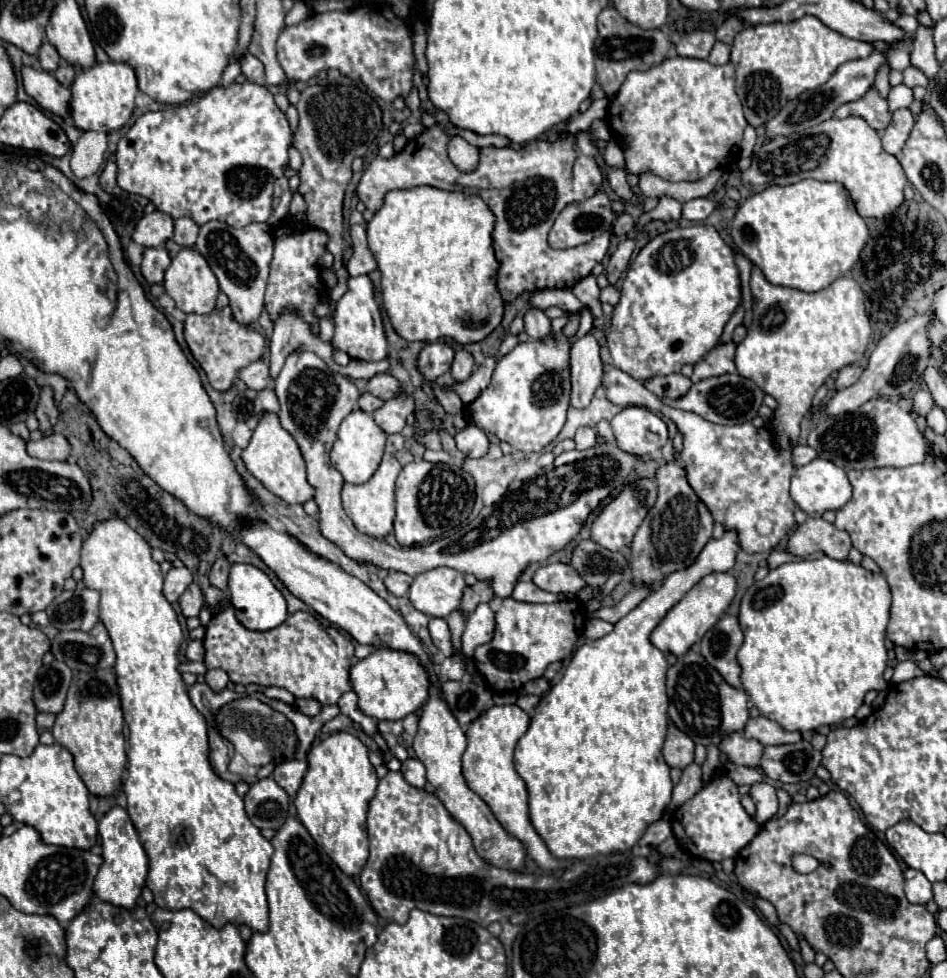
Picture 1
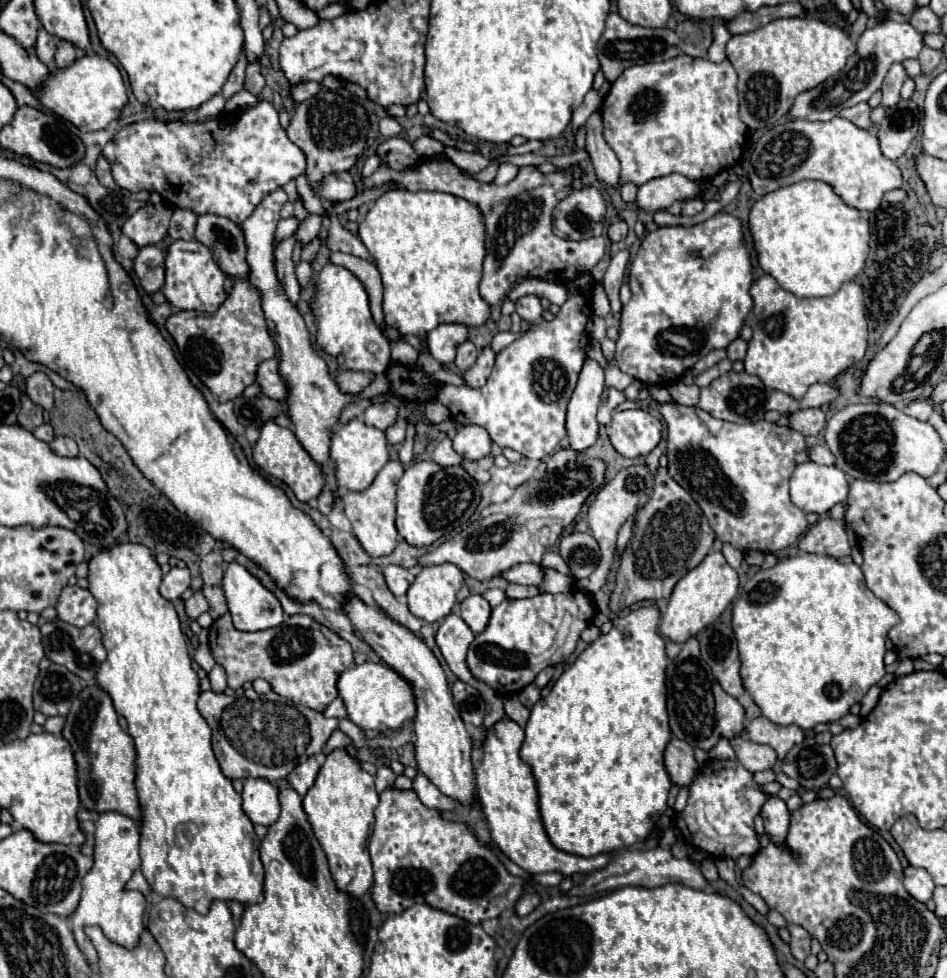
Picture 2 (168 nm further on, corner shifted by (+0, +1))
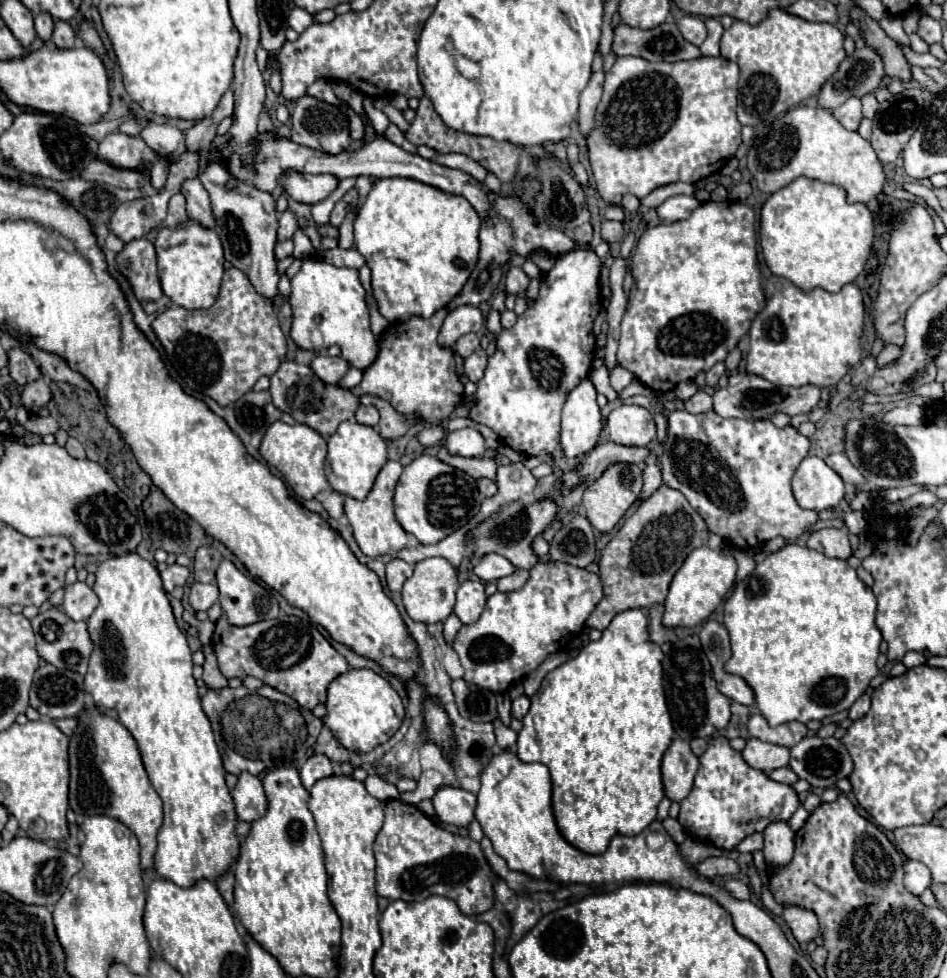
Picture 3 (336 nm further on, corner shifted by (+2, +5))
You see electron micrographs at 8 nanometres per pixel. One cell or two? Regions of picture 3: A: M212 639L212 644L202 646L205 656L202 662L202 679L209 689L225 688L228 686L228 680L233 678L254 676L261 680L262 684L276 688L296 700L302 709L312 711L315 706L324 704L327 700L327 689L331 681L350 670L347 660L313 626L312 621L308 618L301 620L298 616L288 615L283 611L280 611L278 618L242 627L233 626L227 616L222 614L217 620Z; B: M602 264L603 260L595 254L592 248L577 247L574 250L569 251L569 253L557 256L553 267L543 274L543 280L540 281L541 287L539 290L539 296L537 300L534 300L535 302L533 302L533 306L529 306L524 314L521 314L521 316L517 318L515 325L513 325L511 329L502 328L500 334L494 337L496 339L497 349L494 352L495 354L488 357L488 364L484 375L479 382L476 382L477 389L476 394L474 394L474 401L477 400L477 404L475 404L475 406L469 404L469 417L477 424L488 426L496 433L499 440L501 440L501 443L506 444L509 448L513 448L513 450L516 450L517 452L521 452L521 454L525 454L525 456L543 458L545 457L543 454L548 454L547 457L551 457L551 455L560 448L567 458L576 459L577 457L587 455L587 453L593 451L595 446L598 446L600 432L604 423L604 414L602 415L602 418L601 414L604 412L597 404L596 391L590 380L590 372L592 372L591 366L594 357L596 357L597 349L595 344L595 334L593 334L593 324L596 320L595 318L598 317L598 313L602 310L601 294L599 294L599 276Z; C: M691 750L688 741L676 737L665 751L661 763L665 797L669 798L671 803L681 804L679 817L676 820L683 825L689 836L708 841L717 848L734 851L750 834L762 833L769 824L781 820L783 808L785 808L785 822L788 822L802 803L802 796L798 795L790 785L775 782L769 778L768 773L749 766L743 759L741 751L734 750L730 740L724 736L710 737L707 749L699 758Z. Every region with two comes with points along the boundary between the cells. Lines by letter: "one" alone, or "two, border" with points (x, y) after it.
A: two, border (212, 644), (218, 669), (227, 681)
B: two, border (589, 377), (585, 377), (564, 399), (559, 424), (559, 447)
C: two, border (698, 758), (698, 767), (694, 773), (690, 792), (679, 802)

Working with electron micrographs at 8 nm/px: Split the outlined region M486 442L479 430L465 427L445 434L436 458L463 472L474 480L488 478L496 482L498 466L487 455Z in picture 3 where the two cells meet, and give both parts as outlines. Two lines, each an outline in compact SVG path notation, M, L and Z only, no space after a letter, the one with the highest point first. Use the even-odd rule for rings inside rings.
M465 427L446 433L442 444L452 456L475 458L488 454L483 435L474 427Z
M441 444L441 448L439 449L439 453L436 455L436 458L439 458L442 462L466 472L476 481L488 478L489 480L492 480L492 482L496 482L498 466L489 455L475 458L452 456L447 452L444 444Z

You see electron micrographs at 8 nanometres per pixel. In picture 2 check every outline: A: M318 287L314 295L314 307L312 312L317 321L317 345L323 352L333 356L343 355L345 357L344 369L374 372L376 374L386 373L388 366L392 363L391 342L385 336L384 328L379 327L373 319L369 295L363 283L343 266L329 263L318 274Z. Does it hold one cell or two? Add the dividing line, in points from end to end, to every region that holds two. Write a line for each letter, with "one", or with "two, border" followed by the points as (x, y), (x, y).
A: one

